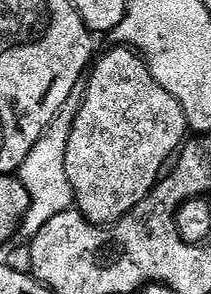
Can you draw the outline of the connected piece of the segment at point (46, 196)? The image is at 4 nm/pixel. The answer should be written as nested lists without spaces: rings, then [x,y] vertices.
[[[78,86],[73,89],[73,93],[69,93],[65,105],[57,109],[57,117],[49,121],[45,133],[41,133],[37,145],[29,149],[29,157],[25,157],[25,161],[19,166],[17,177],[23,182],[25,193],[28,194],[28,211],[24,213],[21,228],[22,234],[27,234],[27,237],[41,233],[41,229],[45,229],[45,225],[49,225],[49,221],[53,221],[57,213],[72,210],[75,194],[69,185],[69,173],[65,173],[65,149],[69,145],[73,121],[77,121],[77,113],[81,113],[83,92],[84,88]]]

